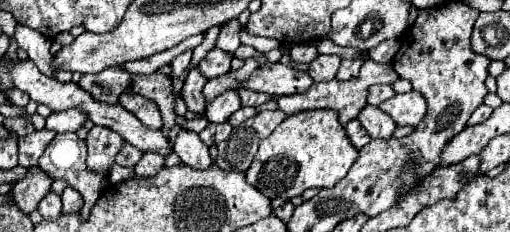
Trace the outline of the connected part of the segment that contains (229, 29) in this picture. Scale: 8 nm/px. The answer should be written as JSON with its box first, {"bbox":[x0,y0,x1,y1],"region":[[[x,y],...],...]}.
{"bbox":[217,18,239,54],"region":[[[233,18],[229,20],[223,28],[221,28],[221,34],[219,34],[219,40],[217,40],[217,48],[225,50],[225,52],[231,52],[235,54],[235,50],[239,48],[239,22]]]}

